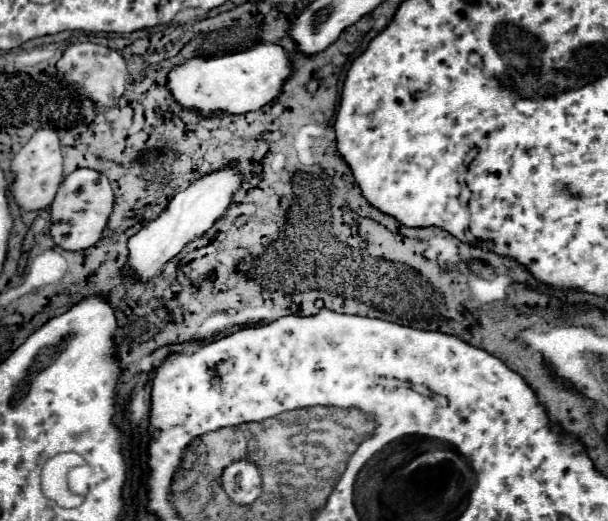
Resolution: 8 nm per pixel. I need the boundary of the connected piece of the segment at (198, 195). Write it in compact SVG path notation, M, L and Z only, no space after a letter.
M230 163L228 169L210 173L206 177L202 177L200 181L192 183L188 189L174 195L170 199L166 211L158 219L144 225L140 229L140 233L128 241L130 259L128 259L124 273L132 275L132 277L140 277L142 281L148 281L154 275L158 275L162 271L164 263L168 263L172 257L176 257L188 241L206 233L214 225L214 221L226 211L226 207L230 205L230 195L240 185L240 173L234 169L234 165L236 163Z

